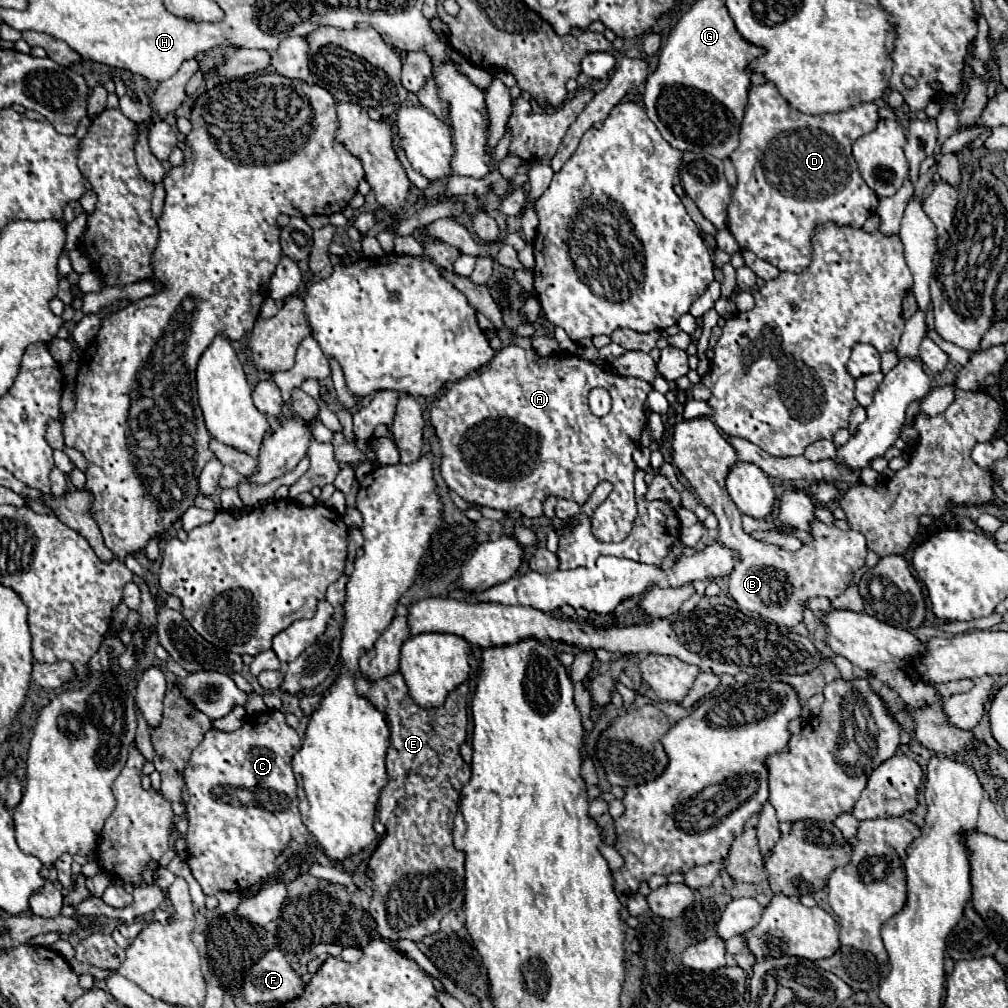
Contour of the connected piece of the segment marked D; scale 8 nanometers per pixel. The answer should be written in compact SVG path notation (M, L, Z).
M764 83L764 85L754 85L750 89L750 97L748 97L748 109L746 109L746 115L744 115L744 121L742 121L742 127L740 127L740 147L730 155L734 167L736 167L736 175L738 175L738 183L736 187L732 187L732 201L730 201L730 207L728 207L728 229L730 233L734 235L734 239L738 241L740 249L744 251L752 251L756 257L776 265L780 271L788 271L788 273L802 273L810 261L812 261L812 235L816 231L818 225L824 225L824 223L836 223L840 227L848 225L848 227L862 227L864 221L876 213L876 207L878 207L878 197L876 193L872 193L872 189L866 185L866 181L862 179L860 171L858 171L858 165L854 161L854 155L852 155L852 143L874 131L876 129L876 123L878 123L878 105L876 103L860 103L856 107L850 107L846 111L840 111L840 113L826 113L826 115L806 115L806 113L800 113L798 109L790 107L790 103L780 95L780 91L776 89L774 83Z

